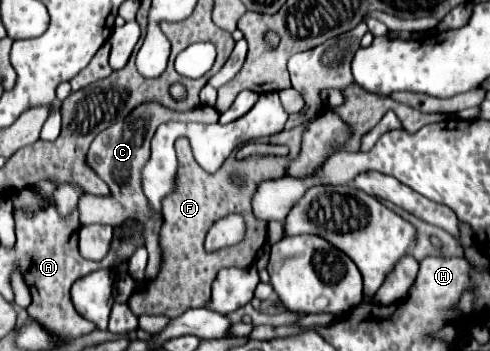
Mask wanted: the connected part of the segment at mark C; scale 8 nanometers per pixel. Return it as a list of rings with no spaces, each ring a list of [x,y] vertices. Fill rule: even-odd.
[[[141,104],[125,120],[115,122],[105,132],[101,132],[93,140],[93,144],[87,152],[89,168],[111,188],[111,194],[113,194],[111,198],[103,198],[101,224],[117,226],[119,222],[123,222],[127,218],[135,218],[143,224],[143,238],[145,238],[145,246],[147,246],[147,252],[149,252],[147,268],[145,268],[145,280],[155,280],[159,270],[161,270],[159,230],[161,230],[161,224],[163,224],[163,216],[161,216],[161,212],[149,210],[149,202],[145,198],[143,186],[141,186],[141,170],[149,160],[149,142],[151,142],[155,130],[157,130],[157,126],[161,126],[163,122],[169,122],[169,120],[211,124],[211,122],[219,120],[219,112],[211,106],[199,106],[191,112],[171,112],[169,108],[161,108],[161,104]]]

